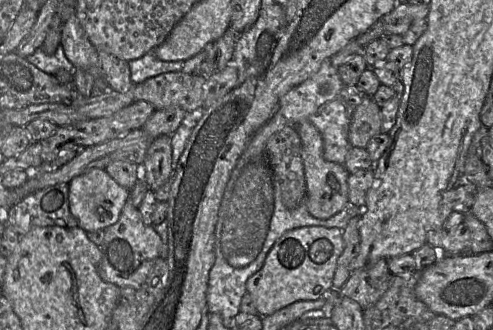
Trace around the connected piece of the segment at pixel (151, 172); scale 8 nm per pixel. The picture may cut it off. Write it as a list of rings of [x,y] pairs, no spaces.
[[[170,135],[155,138],[147,150],[144,172],[141,176],[154,192],[173,175]]]

